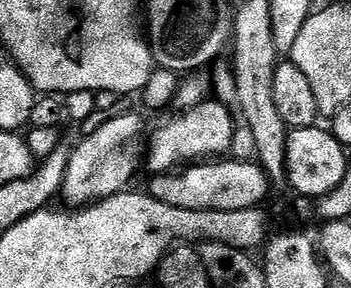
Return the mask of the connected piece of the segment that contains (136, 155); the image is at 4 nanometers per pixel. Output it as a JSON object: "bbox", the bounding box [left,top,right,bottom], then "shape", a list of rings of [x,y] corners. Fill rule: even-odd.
{"bbox":[60,114,147,208],"shape":[[[117,114],[109,118],[98,130],[93,130],[81,143],[75,145],[69,151],[67,160],[67,176],[61,185],[60,201],[69,208],[84,208],[92,206],[95,202],[102,202],[104,198],[110,198],[116,194],[130,189],[129,181],[137,172],[137,165],[142,165],[143,155],[147,150],[147,130],[145,134],[145,122],[137,114]]]}

